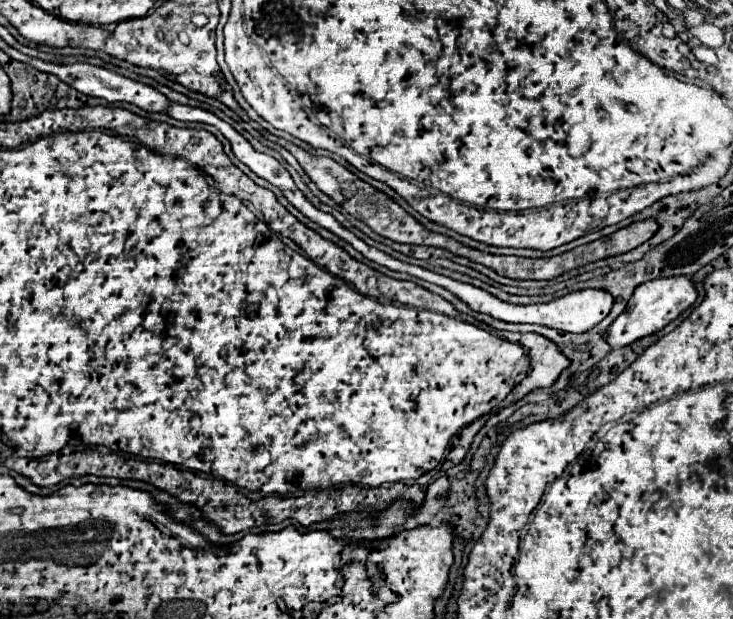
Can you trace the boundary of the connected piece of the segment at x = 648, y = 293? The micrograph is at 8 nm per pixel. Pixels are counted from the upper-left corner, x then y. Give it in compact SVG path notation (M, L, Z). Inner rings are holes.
M687 275L659 277L659 279L653 279L653 281L639 285L627 303L625 313L621 313L607 329L609 345L611 347L625 347L645 335L651 335L651 333L663 329L677 315L681 315L687 307L691 307L695 303L695 299L697 299L697 289L695 289L695 283L691 281L691 277L687 277Z

